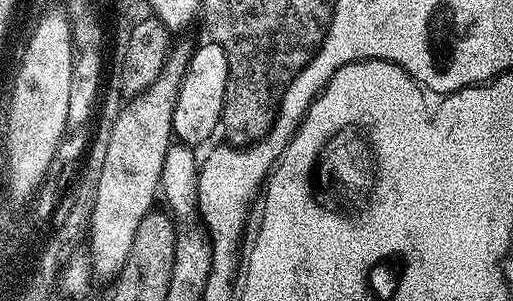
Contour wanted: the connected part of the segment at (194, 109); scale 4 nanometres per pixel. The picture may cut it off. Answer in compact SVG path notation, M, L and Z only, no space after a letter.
M206 40L205 45L194 48L175 99L173 135L180 144L198 147L213 132L218 132L223 111L223 95L227 91L227 55L219 43Z

